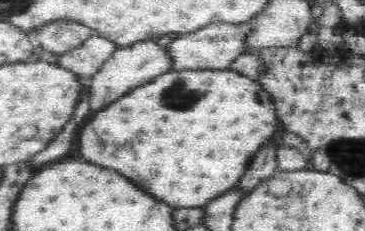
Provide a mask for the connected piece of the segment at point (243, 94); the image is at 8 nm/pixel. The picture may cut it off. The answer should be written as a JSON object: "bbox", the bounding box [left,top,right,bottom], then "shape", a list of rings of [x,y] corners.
{"bbox":[79,69,281,208],"shape":[[[232,69],[167,71],[149,83],[118,98],[84,125],[79,139],[79,157],[119,171],[129,179],[137,179],[139,187],[147,187],[159,199],[167,199],[173,207],[203,208],[209,201],[225,194],[249,169],[253,155],[281,135],[280,119],[271,94],[253,79]]]}

